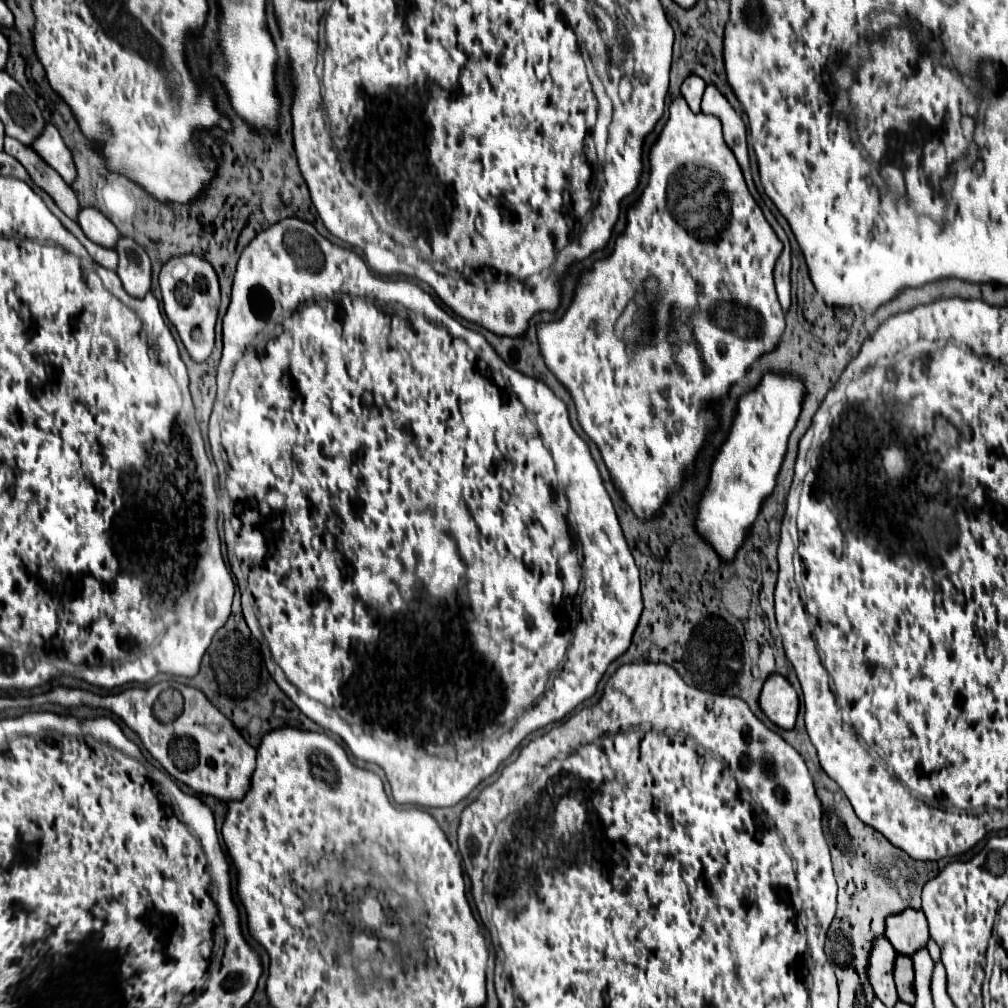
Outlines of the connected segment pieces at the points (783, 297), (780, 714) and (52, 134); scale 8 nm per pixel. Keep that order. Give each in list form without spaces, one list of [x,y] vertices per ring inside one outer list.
[[[776,226],[774,232],[778,234],[778,238],[784,244],[784,252],[782,252],[780,260],[778,260],[778,268],[774,270],[776,292],[778,292],[778,300],[782,304],[782,310],[788,312],[790,304],[792,304],[792,296],[790,296],[790,268],[792,268],[792,262],[790,262],[790,242],[788,242],[786,232],[780,226]]]
[[[770,674],[764,682],[762,694],[760,694],[760,706],[764,714],[780,728],[792,730],[796,724],[800,700],[790,684],[790,680],[782,674]]]
[[[48,124],[46,132],[42,132],[42,136],[32,144],[32,148],[58,172],[62,174],[62,178],[66,180],[66,184],[72,184],[78,178],[76,166],[74,166],[74,158],[70,148],[64,144],[60,132]]]

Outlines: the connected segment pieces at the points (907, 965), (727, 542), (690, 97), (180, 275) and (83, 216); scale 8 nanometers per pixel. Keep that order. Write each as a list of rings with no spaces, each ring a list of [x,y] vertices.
[[[898,954],[898,960],[894,964],[894,980],[898,988],[898,998],[906,1002],[908,1006],[914,1006],[914,966],[908,956]]]
[[[764,374],[760,386],[738,400],[734,424],[712,464],[710,482],[698,508],[698,532],[710,538],[710,544],[714,544],[724,560],[734,558],[762,502],[774,490],[788,436],[800,414],[802,398],[804,384],[798,378]]]
[[[696,74],[688,76],[684,80],[684,84],[682,84],[682,96],[686,98],[686,102],[690,104],[690,108],[694,112],[700,112],[700,102],[702,102],[704,88],[706,88],[706,82],[700,76],[696,76]]]
[[[184,254],[170,258],[160,270],[162,304],[168,320],[174,324],[182,344],[196,362],[206,362],[214,350],[214,328],[220,306],[220,282],[214,266],[196,254]]]
[[[82,208],[78,224],[86,232],[86,236],[90,236],[90,240],[106,248],[116,248],[118,240],[122,238],[120,230],[96,208]]]

